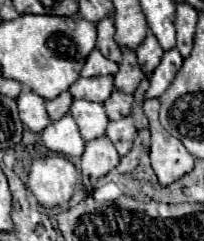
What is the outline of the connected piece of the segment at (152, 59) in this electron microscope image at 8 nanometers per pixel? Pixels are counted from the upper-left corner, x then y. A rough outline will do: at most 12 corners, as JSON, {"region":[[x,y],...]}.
{"region":[[149,31],[135,49],[147,75],[159,65],[163,51]]}

